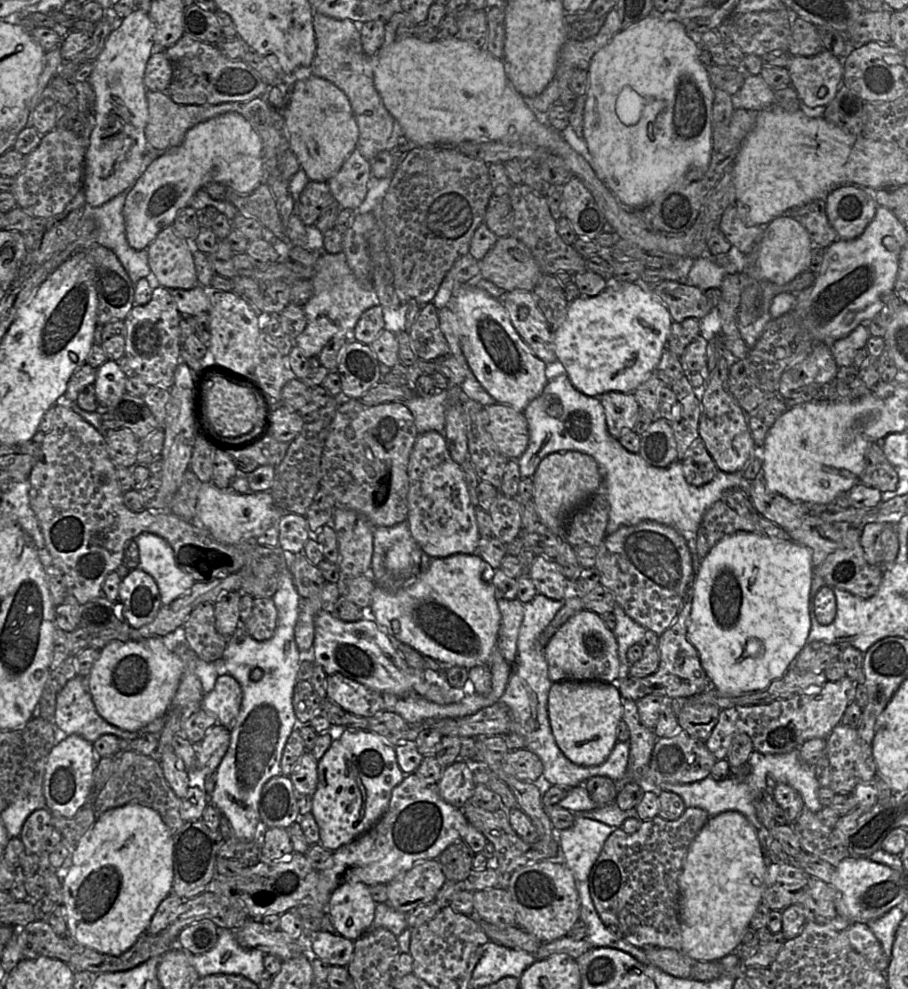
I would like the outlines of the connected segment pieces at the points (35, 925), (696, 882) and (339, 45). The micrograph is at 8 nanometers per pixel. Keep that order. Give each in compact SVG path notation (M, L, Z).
M35 920L17 931L23 959L45 956L69 963L71 950L65 937L59 937L44 921Z
M726 811L709 817L689 847L678 880L681 952L704 962L717 962L734 952L762 903L766 870L757 830L744 815Z
M314 12L313 27L316 53L309 66L310 73L330 81L348 97L359 129L357 149L365 159L372 160L386 149L395 124L395 119L386 109L374 85L377 57L365 54L359 25L351 20L334 19Z

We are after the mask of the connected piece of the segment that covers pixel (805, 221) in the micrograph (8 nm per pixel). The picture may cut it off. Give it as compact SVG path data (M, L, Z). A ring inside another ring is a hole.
M815 199L797 208L795 219L807 230L814 246L827 248L838 238L829 223L824 199Z

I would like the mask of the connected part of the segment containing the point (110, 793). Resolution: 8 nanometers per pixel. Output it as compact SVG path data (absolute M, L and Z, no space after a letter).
M126 749L113 757L110 776L94 801L93 811L97 819L107 810L129 803L141 804L157 811L173 836L185 823L180 816L181 799L168 785L160 762L156 757Z

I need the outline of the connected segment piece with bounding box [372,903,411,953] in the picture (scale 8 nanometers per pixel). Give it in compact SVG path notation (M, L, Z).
M378 903L372 928L382 927L398 937L401 953L409 953L411 929L408 928L407 913L400 912L388 903Z

